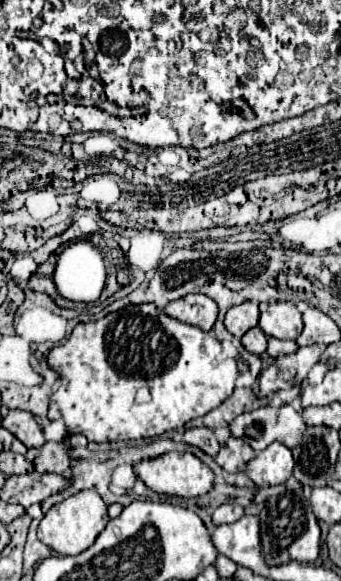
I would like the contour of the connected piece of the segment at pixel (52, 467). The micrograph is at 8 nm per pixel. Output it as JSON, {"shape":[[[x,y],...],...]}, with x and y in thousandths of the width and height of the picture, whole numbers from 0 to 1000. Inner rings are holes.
{"shape":[[[141,759],[111,773],[82,773],[76,790],[88,790],[111,814],[182,814],[205,804],[211,793],[199,783],[199,769],[158,759]]]}

